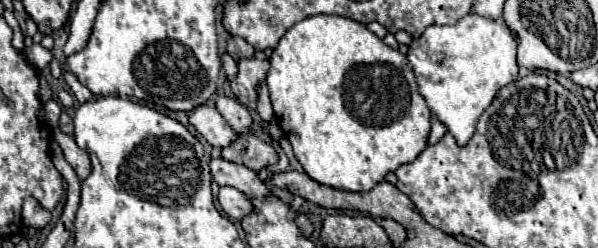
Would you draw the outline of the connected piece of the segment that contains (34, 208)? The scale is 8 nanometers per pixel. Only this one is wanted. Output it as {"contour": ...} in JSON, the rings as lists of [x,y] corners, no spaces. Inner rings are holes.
{"contour":[[[26,197],[24,209],[22,209],[24,225],[34,227],[34,229],[44,229],[50,225],[50,219],[52,219],[52,213],[48,209],[40,207],[40,203],[34,197]]]}

